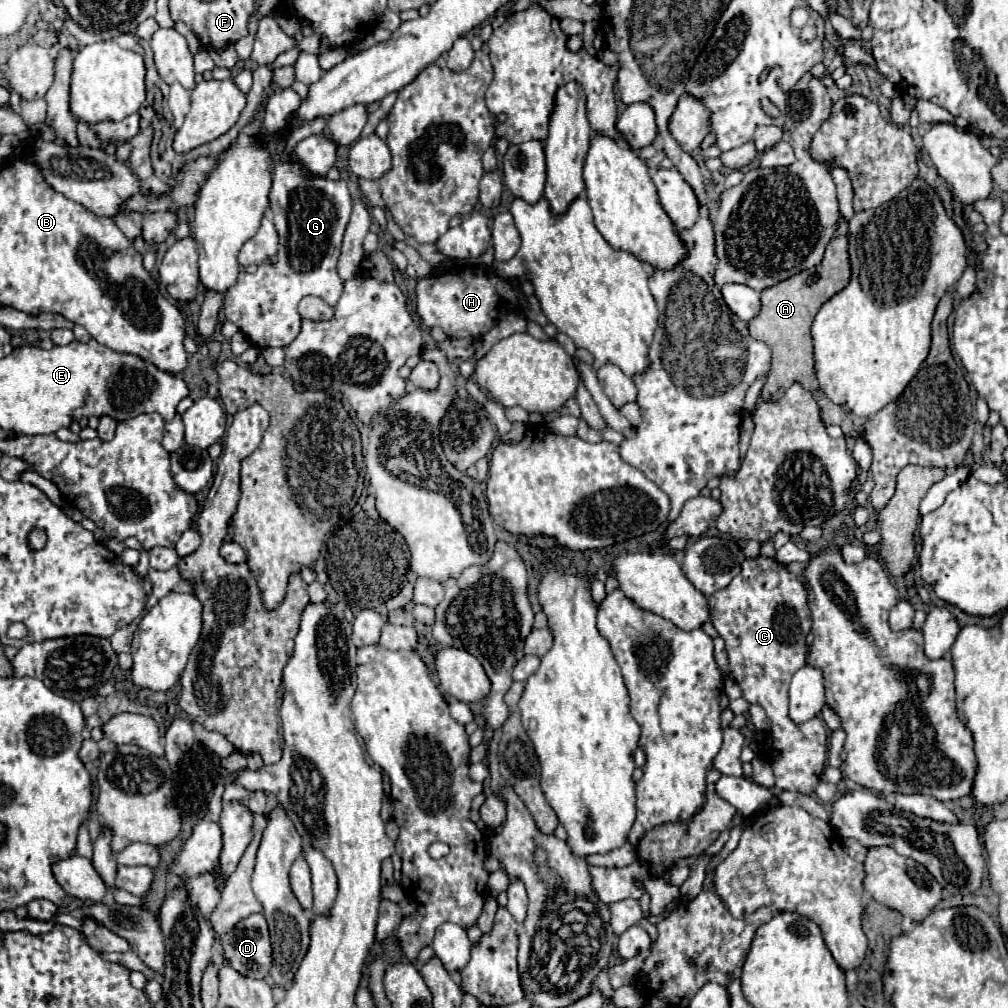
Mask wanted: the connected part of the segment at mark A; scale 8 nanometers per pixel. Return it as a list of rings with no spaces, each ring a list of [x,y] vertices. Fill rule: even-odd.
[[[833,236],[831,242],[827,244],[825,256],[821,260],[819,266],[815,266],[813,270],[803,270],[771,288],[765,288],[761,292],[761,312],[751,318],[749,324],[749,334],[755,340],[765,342],[771,352],[773,352],[773,366],[771,372],[765,380],[765,386],[761,388],[761,398],[763,400],[777,400],[779,396],[783,396],[783,392],[793,384],[799,382],[803,384],[803,388],[811,390],[811,394],[815,396],[819,408],[821,408],[821,420],[825,422],[825,426],[829,424],[839,424],[845,432],[845,436],[855,436],[857,430],[853,428],[851,420],[847,420],[847,414],[843,412],[841,406],[833,404],[831,400],[827,400],[827,396],[823,394],[823,390],[817,384],[815,378],[815,362],[813,362],[813,342],[811,342],[811,322],[817,314],[817,310],[839,290],[845,288],[845,284],[849,282],[849,254],[847,254],[847,236]]]

